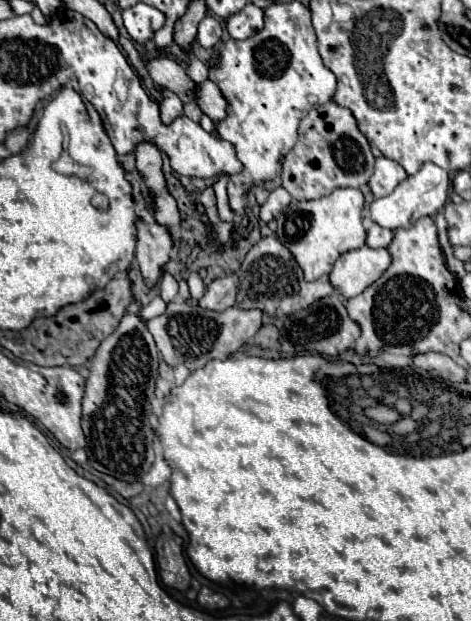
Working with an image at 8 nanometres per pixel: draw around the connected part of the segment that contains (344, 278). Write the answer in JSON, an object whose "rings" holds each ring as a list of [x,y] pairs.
{"rings":[[[363,245],[361,249],[343,253],[335,261],[329,273],[329,283],[345,299],[353,299],[361,295],[369,285],[373,285],[387,267],[389,267],[387,249],[369,249],[367,245]]]}

